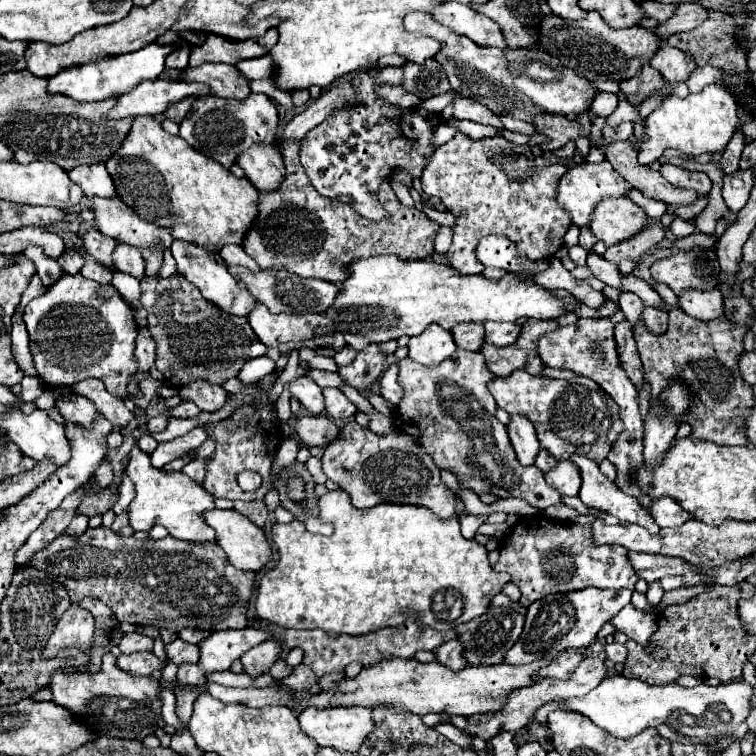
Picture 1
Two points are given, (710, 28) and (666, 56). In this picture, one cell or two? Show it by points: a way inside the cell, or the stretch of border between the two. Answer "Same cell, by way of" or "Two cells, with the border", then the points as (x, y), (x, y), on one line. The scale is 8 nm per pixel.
Two cells, with the border (667, 42), (671, 47), (676, 47), (691, 55), (698, 66)

